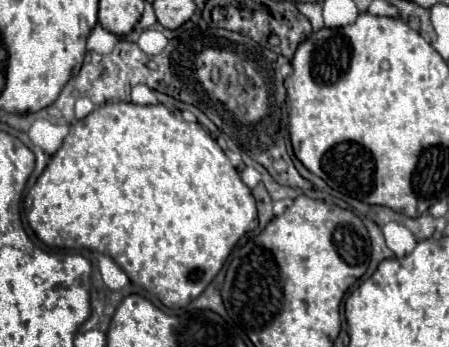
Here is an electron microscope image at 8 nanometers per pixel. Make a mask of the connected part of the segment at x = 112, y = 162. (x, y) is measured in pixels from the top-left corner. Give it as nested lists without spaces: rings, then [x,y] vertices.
[[[115,102],[115,104],[103,104],[97,110],[93,110],[85,120],[79,120],[69,126],[69,134],[65,136],[63,146],[51,156],[45,172],[39,176],[24,198],[24,211],[29,226],[41,242],[47,246],[63,248],[63,250],[75,251],[79,253],[101,252],[111,256],[129,276],[129,280],[137,286],[143,286],[147,292],[155,294],[167,308],[183,308],[191,300],[195,300],[207,286],[209,282],[217,276],[217,272],[223,268],[229,252],[233,246],[239,242],[239,238],[247,232],[257,228],[257,208],[255,208],[255,198],[251,190],[241,182],[237,170],[221,150],[221,146],[209,136],[207,130],[201,128],[197,122],[185,122],[181,114],[175,110],[169,110],[163,104],[155,106],[139,106],[131,102]]]

